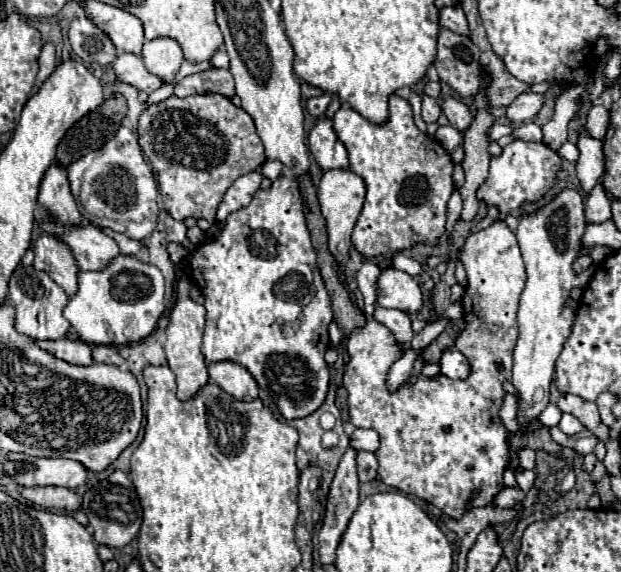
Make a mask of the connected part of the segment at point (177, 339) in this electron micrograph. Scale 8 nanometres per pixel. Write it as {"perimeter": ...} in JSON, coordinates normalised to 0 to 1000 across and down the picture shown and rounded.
{"perimeter":[[[291,486],[285,500],[285,524],[282,535],[272,545],[272,570],[266,573],[266,619],[272,643],[285,657],[285,696],[288,699],[304,699],[314,692],[314,685],[333,671],[337,654],[330,640],[330,626],[324,619],[324,587],[327,587],[327,570],[330,570],[330,535],[304,521],[308,493],[304,486]]]}

